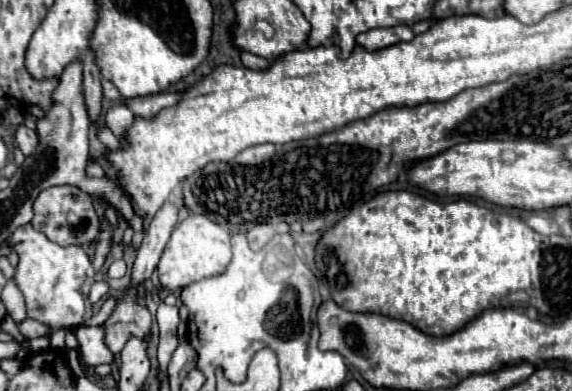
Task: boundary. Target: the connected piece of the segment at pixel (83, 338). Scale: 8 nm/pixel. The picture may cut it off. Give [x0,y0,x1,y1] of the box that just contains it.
[76,325,114,367]

